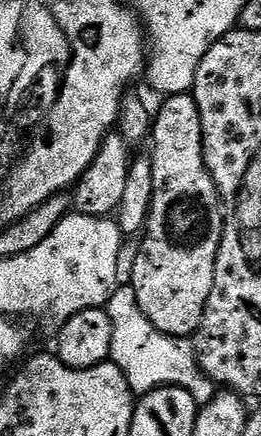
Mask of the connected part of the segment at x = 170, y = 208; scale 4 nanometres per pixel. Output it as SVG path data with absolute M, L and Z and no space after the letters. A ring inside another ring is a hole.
M191 93L170 95L162 98L160 102L161 108L155 111L151 132L155 189L149 220L145 222L143 238L140 240L141 252L133 259L131 286L135 291L135 297L138 298L139 309L151 321L151 325L174 339L183 339L196 336L205 316L207 301L211 297L215 281L215 261L221 239L225 236L227 211L211 173L205 168L203 125L195 97Z

